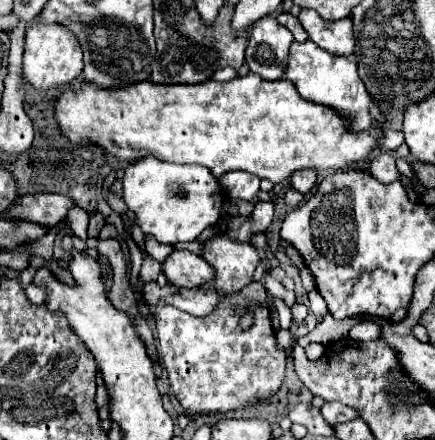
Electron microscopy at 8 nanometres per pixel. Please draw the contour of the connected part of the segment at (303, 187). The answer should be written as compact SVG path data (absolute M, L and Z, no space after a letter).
M296 170L292 176L290 176L290 182L292 182L292 188L302 192L302 194L308 194L316 182L316 172L314 170Z

